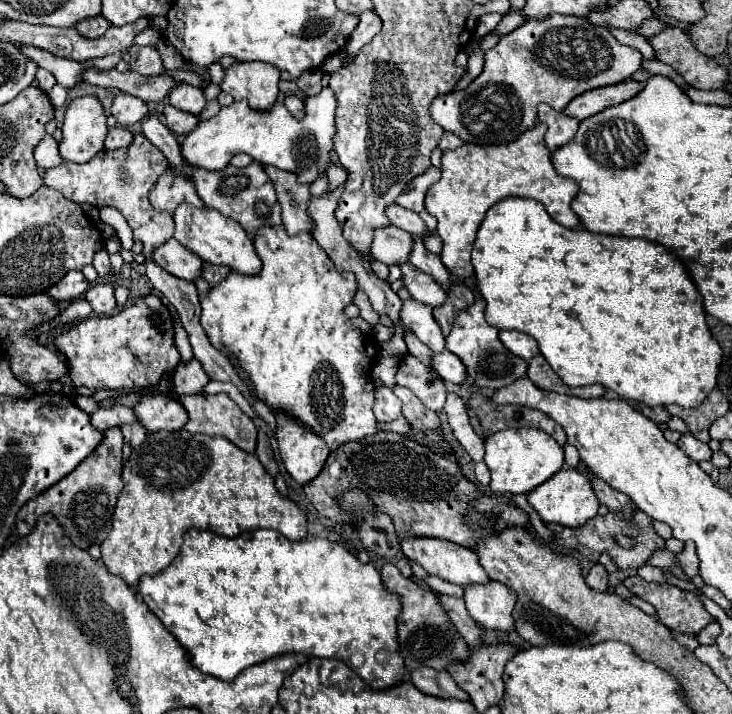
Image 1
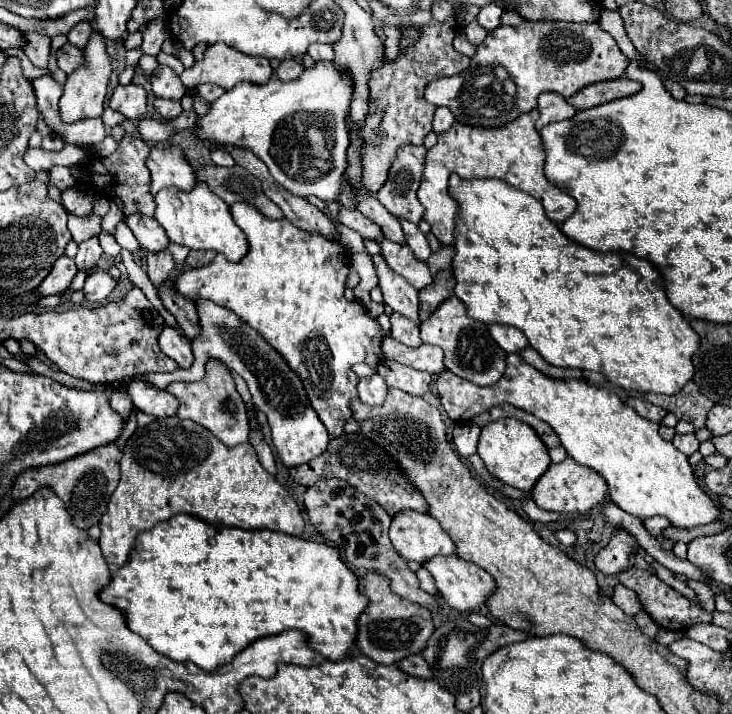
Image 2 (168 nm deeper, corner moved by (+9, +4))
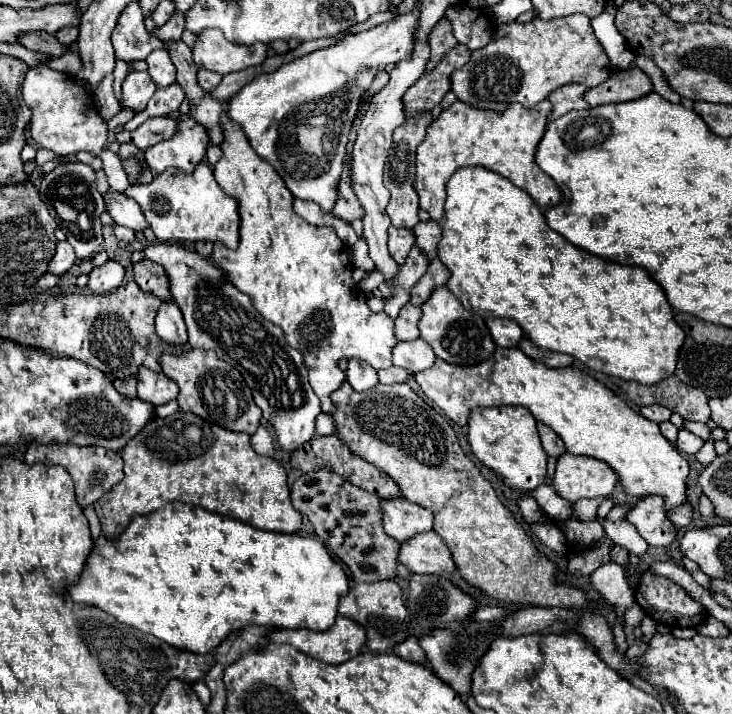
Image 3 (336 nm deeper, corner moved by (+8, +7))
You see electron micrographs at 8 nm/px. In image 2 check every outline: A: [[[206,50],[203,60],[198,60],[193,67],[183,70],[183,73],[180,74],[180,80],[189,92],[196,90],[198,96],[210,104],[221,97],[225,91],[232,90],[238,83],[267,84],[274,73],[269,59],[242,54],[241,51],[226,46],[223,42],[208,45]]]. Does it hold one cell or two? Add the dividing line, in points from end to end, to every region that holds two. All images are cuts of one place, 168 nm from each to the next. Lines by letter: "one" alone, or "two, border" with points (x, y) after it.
A: two, border (195, 89), (201, 83), (209, 82), (219, 85), (226, 90)

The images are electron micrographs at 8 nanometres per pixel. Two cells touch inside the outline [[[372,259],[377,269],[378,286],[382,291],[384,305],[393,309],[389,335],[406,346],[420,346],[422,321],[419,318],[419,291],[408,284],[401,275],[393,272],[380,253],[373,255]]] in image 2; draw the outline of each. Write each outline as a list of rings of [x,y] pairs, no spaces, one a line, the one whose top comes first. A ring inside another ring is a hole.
[[[380,253],[372,256],[377,276],[379,278],[379,287],[382,291],[384,305],[390,306],[393,313],[399,313],[411,320],[411,322],[421,325],[419,318],[419,291],[415,290],[411,284],[408,284],[405,278],[396,274],[387,266]]]
[[[393,313],[390,316],[391,330],[389,335],[394,340],[398,340],[402,344],[409,347],[416,347],[422,344],[420,338],[420,325],[417,325],[405,316],[399,313]]]

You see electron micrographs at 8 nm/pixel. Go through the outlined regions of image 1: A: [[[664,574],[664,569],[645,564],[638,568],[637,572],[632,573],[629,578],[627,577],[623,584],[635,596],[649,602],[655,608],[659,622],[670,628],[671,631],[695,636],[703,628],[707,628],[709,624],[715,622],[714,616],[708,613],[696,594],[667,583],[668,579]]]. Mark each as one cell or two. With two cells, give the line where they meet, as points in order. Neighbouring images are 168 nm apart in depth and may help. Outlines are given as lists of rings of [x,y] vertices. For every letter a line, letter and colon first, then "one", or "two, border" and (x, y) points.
A: two, border (635, 573), (647, 581), (666, 583)

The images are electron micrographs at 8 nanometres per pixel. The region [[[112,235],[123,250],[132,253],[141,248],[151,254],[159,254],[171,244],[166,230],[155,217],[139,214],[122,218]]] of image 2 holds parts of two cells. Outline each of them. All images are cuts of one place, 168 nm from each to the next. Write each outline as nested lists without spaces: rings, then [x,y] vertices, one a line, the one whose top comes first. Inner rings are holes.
[[[131,214],[123,219],[139,241],[142,250],[147,250],[151,254],[159,254],[169,248],[171,244],[169,236],[155,217]]]
[[[123,218],[121,222],[117,224],[116,229],[113,230],[112,235],[123,250],[133,253],[140,249],[139,241],[135,238],[135,235],[131,232],[131,228],[127,226]]]

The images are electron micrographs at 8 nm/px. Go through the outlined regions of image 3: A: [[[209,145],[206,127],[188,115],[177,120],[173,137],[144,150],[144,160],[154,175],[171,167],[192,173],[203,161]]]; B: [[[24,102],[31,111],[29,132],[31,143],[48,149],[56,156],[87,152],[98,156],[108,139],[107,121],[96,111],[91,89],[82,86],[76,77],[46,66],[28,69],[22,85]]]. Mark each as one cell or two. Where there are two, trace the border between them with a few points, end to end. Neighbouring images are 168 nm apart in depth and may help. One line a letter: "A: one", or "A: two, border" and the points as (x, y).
A: one
B: one

